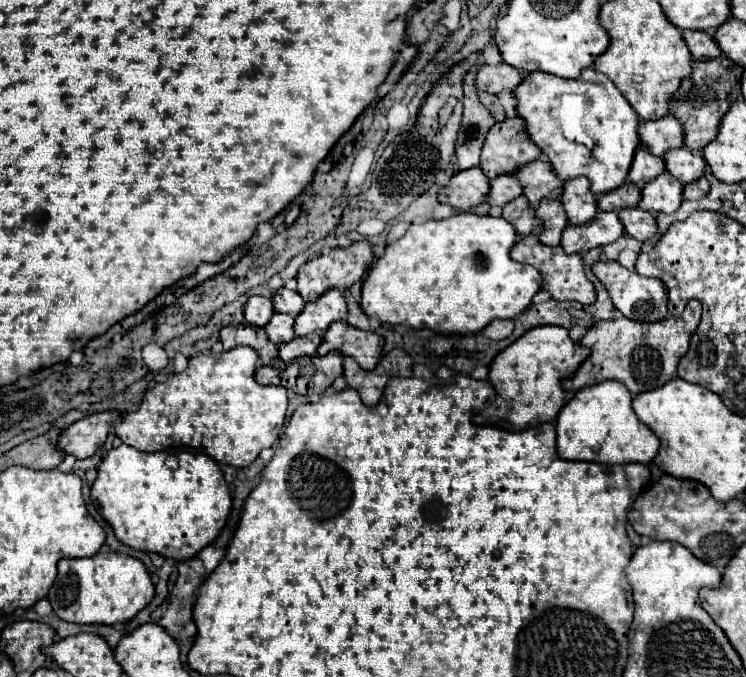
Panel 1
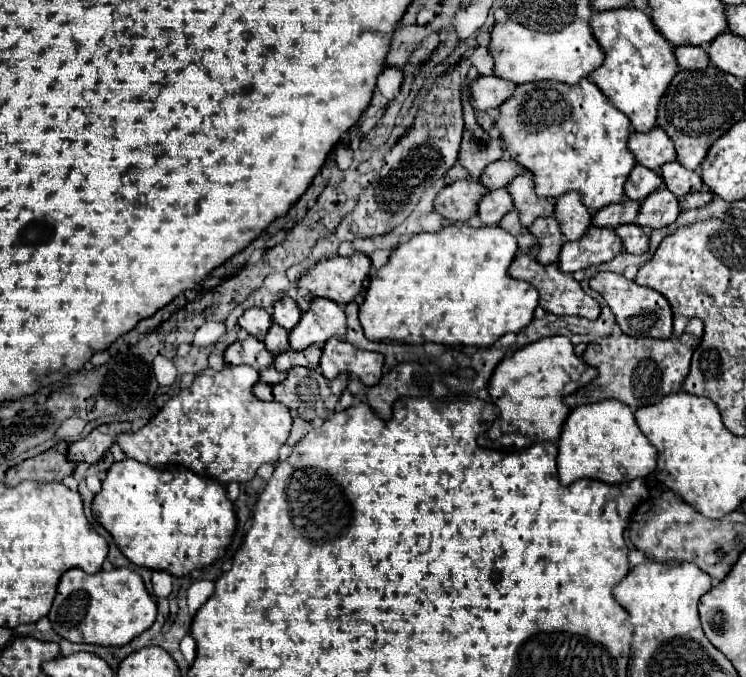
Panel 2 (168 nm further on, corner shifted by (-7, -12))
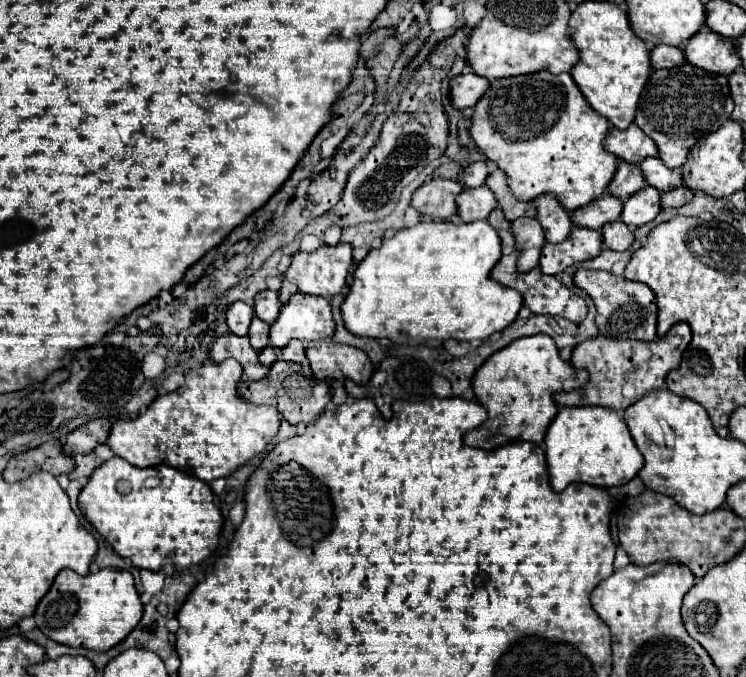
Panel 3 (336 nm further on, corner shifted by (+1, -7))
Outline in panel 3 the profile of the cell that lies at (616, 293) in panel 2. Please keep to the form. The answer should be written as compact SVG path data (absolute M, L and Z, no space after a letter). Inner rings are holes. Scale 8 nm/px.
M577 269L573 283L595 301L597 307L595 323L599 335L613 339L637 339L637 341L653 341L657 337L657 303L653 291L645 283L629 281L625 277L593 269Z

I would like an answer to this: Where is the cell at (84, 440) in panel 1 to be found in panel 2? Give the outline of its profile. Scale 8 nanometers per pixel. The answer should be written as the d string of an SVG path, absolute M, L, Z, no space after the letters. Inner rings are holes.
M105 424L95 428L89 436L85 436L79 442L73 442L67 450L67 456L71 462L87 462L97 464L107 452L109 446L117 440L117 436L125 430L123 424Z

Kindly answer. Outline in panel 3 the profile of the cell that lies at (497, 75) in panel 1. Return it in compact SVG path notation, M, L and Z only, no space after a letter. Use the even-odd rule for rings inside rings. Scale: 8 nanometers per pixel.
M465 71L451 79L449 89L451 89L451 103L457 109L465 109L473 107L481 99L481 95L489 89L489 81L471 71Z

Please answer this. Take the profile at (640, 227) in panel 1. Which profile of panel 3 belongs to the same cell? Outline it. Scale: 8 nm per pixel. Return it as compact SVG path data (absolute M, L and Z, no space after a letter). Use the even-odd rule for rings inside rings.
M613 221L613 223L603 225L601 235L603 235L605 247L609 247L609 249L613 249L613 251L625 251L625 249L629 249L631 243L633 243L633 233L631 233L631 229L629 229L625 223L621 223L621 221Z

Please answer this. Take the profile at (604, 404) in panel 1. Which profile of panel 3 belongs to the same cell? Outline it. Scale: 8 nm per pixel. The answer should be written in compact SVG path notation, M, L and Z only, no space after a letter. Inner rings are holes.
M563 407L559 409L557 417L549 425L545 433L545 457L547 457L547 471L549 471L549 485L553 491L565 489L569 483L589 483L593 487L617 487L629 483L639 469L643 467L643 455L635 447L629 429L623 417L607 407Z

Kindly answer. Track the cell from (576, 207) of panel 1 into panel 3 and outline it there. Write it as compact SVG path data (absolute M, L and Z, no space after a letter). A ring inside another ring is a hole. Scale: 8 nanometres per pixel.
M539 195L533 205L537 207L537 219L545 231L549 243L561 243L571 233L571 219L553 195Z

